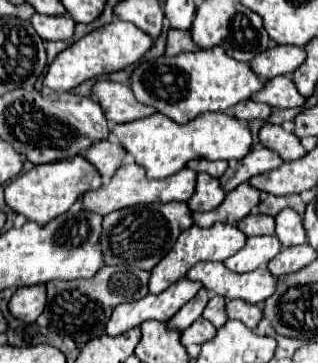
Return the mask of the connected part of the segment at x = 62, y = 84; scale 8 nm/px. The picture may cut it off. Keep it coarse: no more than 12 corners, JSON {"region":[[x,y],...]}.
{"region":[[115,22],[65,48],[45,86],[69,92],[137,64],[153,38]]}

